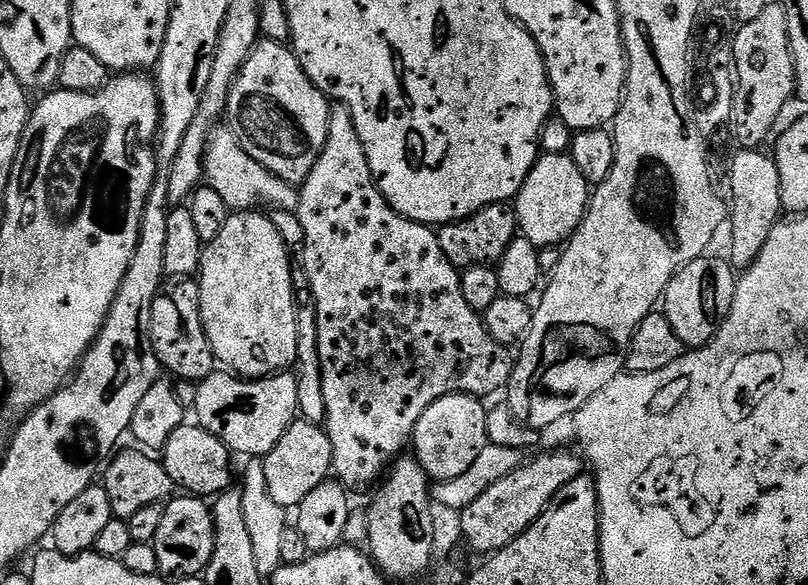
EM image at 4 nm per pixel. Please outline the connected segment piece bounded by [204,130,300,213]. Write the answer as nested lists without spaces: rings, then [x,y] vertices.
[[[213,131],[204,155],[204,180],[207,187],[215,190],[232,212],[247,212],[264,206],[260,204],[269,204],[269,209],[295,213],[296,207],[300,204],[297,185],[287,184],[282,178],[266,170],[266,166],[254,162],[254,158],[250,158],[250,154],[242,150],[235,132],[220,131]]]

